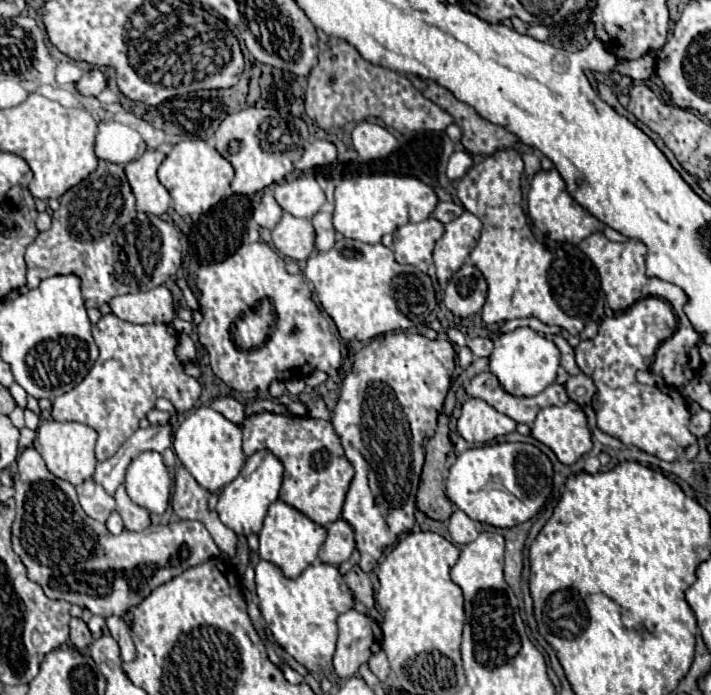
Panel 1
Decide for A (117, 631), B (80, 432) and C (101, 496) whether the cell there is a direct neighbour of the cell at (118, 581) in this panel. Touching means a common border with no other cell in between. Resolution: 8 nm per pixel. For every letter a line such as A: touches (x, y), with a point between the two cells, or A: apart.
A: touches (115, 614)
B: touches (50, 471)
C: touches (84, 510)

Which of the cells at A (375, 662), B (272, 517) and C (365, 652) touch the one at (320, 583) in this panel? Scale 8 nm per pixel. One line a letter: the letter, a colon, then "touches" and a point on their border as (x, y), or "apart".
A: apart
B: touches (281, 570)
C: touches (337, 635)

